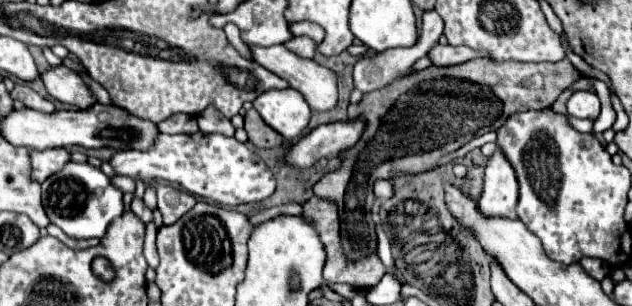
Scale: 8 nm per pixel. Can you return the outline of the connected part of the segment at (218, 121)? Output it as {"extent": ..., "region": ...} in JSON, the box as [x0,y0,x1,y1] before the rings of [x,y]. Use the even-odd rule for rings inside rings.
{"extent":[196,106,234,136],"region":[[[214,106],[206,108],[204,112],[200,112],[196,116],[196,120],[198,120],[198,126],[200,126],[202,132],[208,132],[208,134],[218,132],[218,134],[224,134],[224,136],[234,136],[232,122],[228,118],[224,118]]]}

